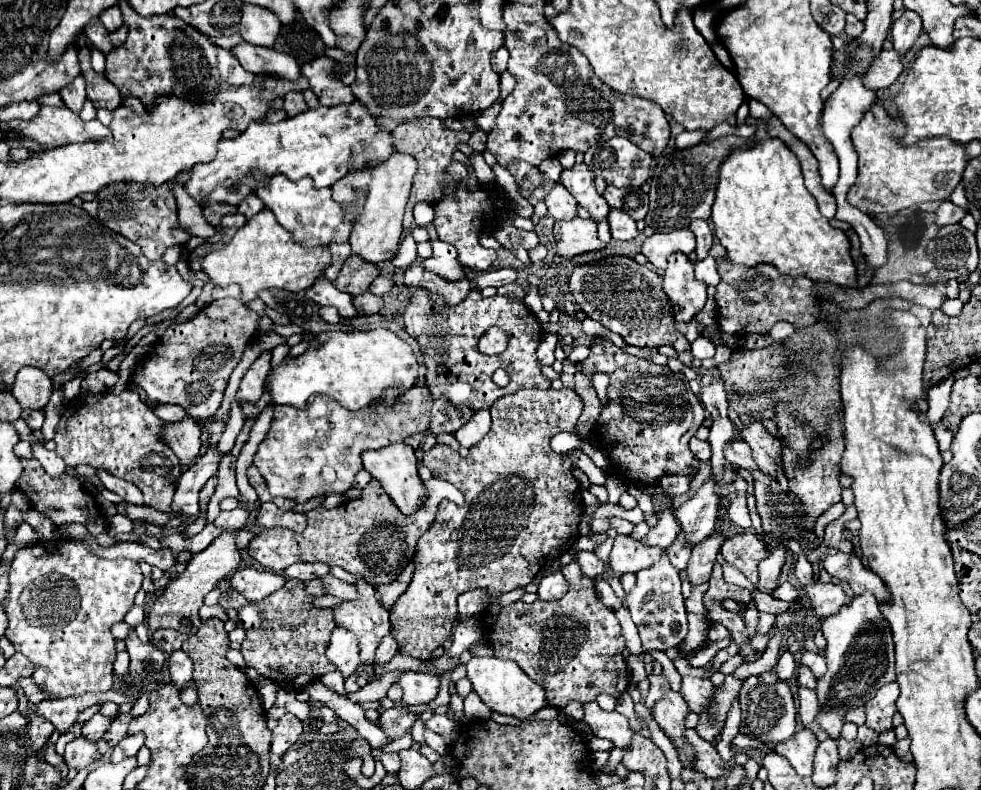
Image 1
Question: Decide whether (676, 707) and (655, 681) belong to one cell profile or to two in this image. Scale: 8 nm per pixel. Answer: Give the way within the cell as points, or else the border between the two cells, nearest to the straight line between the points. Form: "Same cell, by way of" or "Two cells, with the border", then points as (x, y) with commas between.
Two cells, with the border (651, 711), (652, 706), (660, 698), (662, 698), (662, 696), (664, 696), (664, 694), (669, 690), (669, 688)

